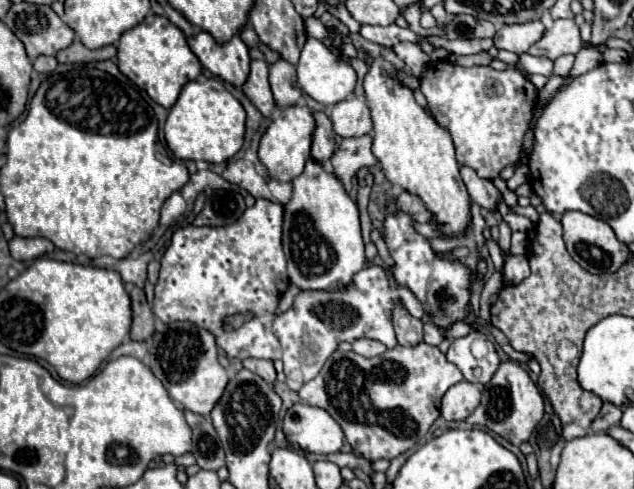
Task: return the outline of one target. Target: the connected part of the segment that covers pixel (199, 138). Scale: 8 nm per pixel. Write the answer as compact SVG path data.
M219 78L187 82L177 102L169 110L165 122L167 146L181 160L205 160L211 164L223 164L239 152L243 146L243 134L245 110Z

